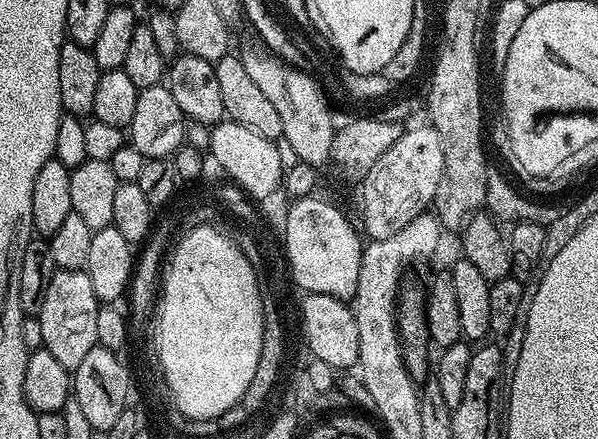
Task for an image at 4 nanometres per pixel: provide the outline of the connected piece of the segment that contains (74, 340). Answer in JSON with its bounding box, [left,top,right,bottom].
[38,269,101,370]

